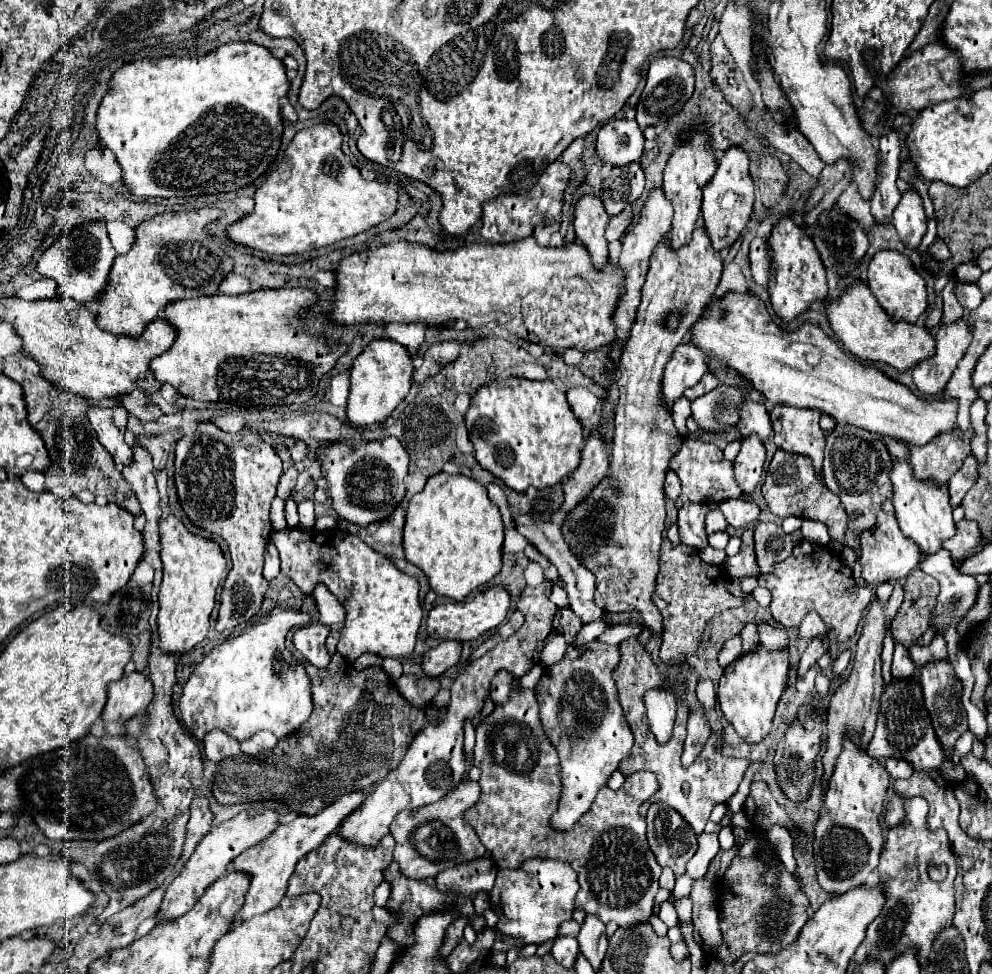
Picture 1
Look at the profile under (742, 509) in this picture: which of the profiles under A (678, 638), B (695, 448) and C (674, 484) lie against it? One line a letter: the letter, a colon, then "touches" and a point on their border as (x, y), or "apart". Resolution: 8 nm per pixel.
A: apart
B: touches (729, 498)
C: apart

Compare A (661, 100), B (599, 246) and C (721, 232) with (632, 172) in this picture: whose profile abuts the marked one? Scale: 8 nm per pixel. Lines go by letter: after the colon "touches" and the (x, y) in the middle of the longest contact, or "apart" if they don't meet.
A: apart
B: touches (605, 210)
C: apart

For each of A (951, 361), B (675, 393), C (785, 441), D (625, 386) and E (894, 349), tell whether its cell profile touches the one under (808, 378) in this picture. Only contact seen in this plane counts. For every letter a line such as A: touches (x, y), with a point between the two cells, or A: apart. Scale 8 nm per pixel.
A: touches (926, 395)
B: touches (700, 350)
C: touches (800, 407)
D: touches (697, 319)
E: touches (847, 351)

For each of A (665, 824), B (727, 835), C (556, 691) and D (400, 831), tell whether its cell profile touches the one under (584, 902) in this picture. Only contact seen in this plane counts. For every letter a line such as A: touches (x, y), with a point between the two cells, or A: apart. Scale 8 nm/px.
A: touches (648, 843)
B: apart
C: touches (560, 773)
D: touches (471, 825)

